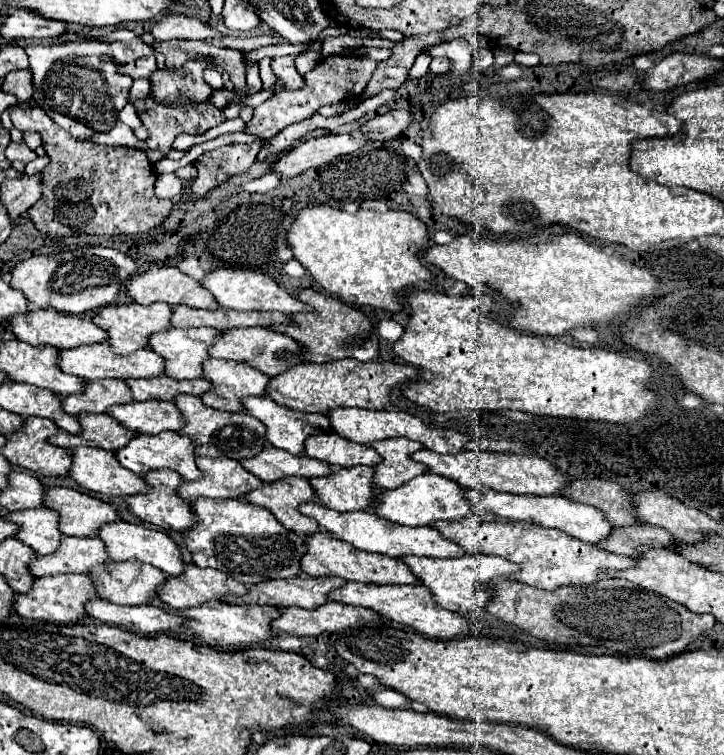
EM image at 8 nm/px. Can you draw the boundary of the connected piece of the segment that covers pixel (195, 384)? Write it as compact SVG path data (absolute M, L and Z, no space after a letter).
M166 376L154 378L138 378L138 380L124 380L132 392L134 400L174 400L176 394L194 394L200 396L210 388L210 382L198 380L172 380Z

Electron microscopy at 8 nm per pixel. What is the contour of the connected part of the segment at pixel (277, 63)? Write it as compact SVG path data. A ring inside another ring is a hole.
M284 56L284 58L274 58L272 60L272 70L278 78L278 82L290 90L302 88L302 76L294 68L294 56Z

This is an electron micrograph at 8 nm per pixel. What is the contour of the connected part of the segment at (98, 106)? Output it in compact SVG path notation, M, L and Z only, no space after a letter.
M80 56L80 58L62 58L56 60L44 76L42 90L46 94L46 104L64 116L70 116L96 132L108 132L114 128L120 110L128 102L128 92L132 86L132 78L128 74L118 72L116 62L100 56Z

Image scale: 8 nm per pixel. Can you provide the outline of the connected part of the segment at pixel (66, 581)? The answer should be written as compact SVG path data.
M56 574L56 576L42 576L42 578L34 578L32 588L26 594L14 594L12 598L12 610L18 616L24 618L32 618L32 620L42 620L42 622L58 622L58 624L74 624L80 618L86 618L86 614L82 612L82 606L90 600L96 598L98 594L94 592L94 586L90 582L90 578L86 574Z

